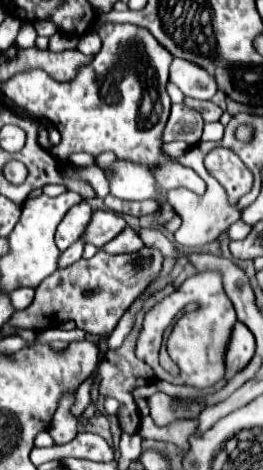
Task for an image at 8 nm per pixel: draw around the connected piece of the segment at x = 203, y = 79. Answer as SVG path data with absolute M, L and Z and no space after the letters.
M173 57L171 61L169 79L193 99L211 99L217 93L217 81L207 69L179 57Z

